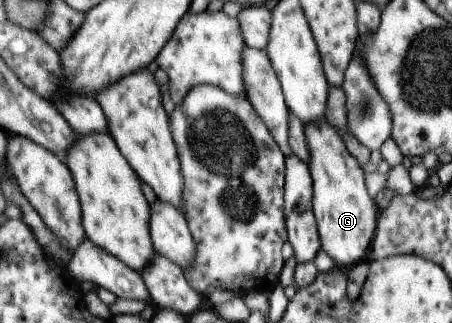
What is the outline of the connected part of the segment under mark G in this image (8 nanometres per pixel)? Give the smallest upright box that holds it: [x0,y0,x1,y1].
[303,118,379,270]

